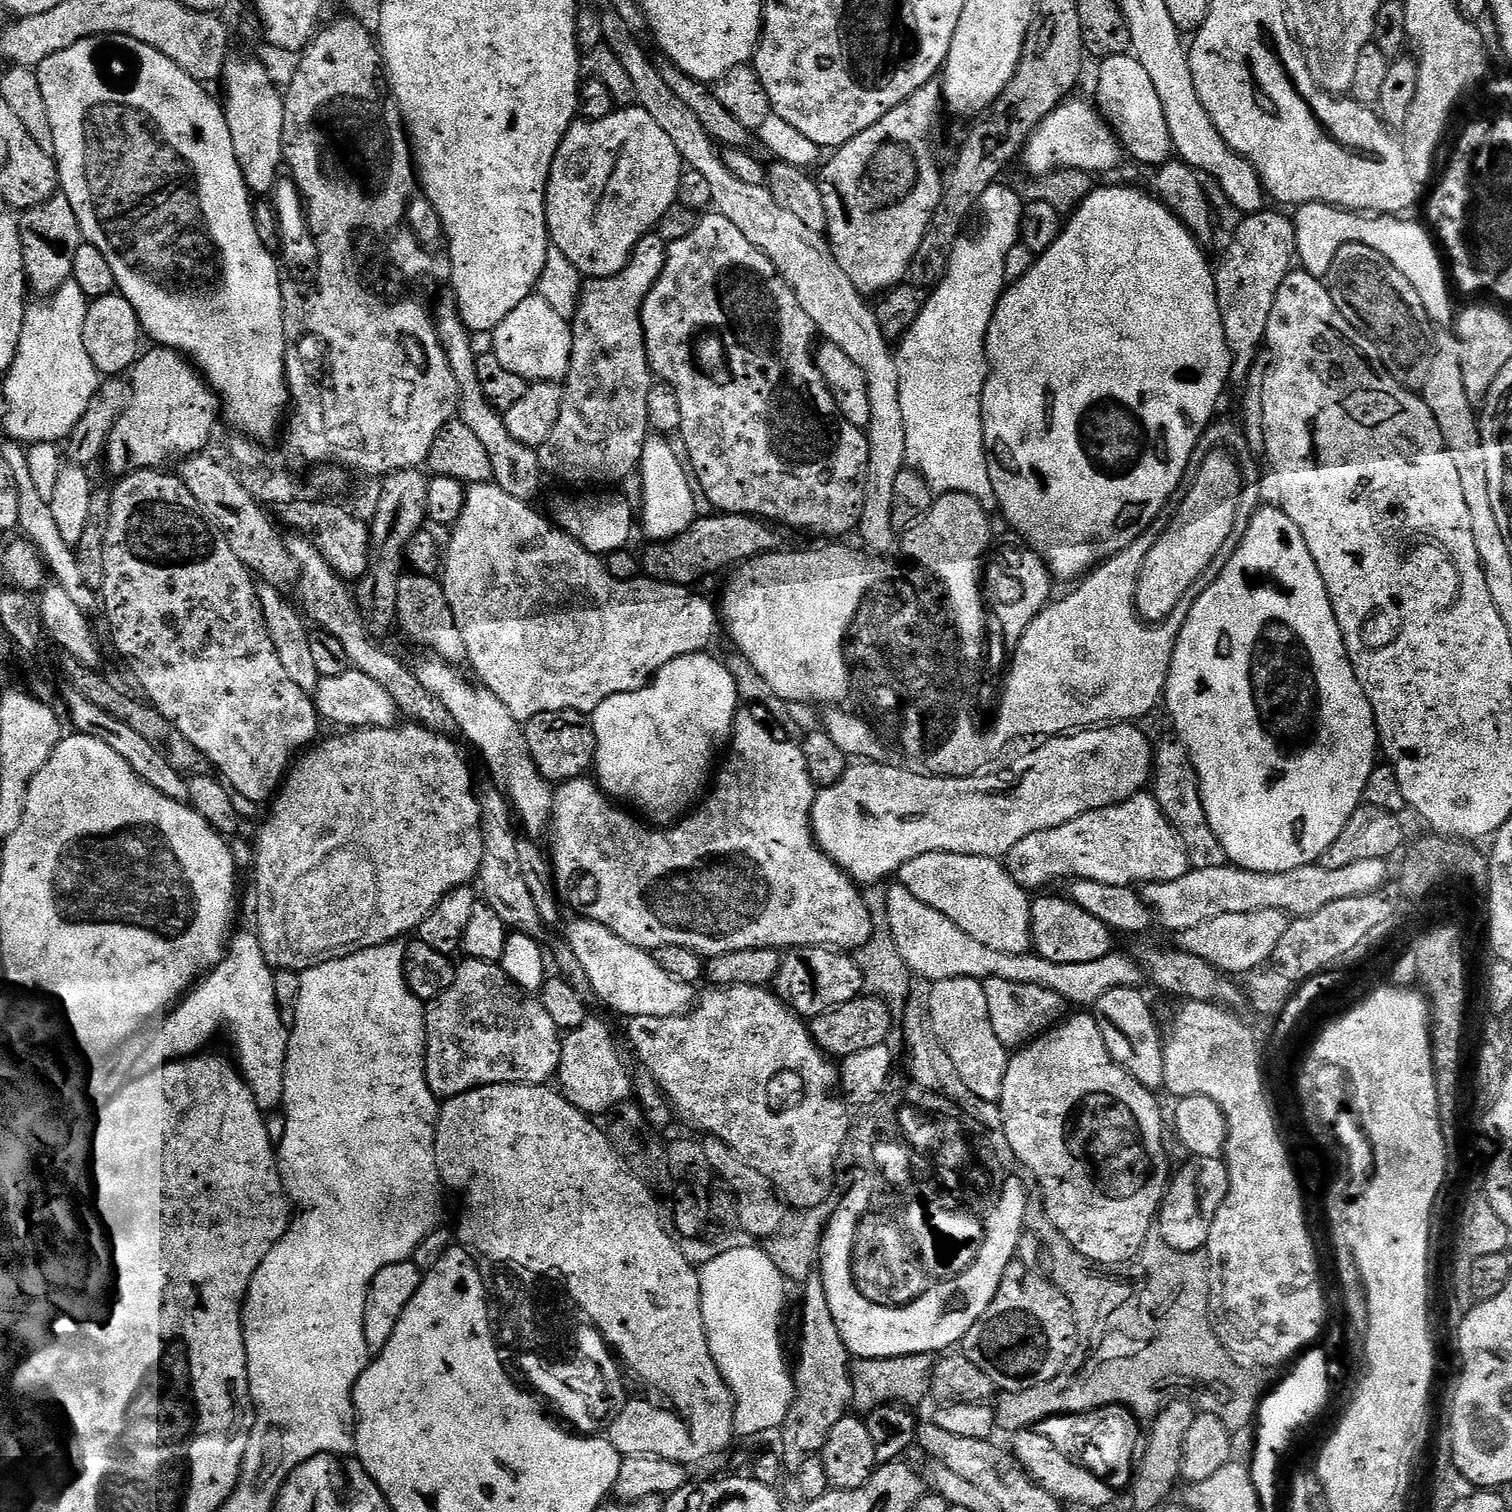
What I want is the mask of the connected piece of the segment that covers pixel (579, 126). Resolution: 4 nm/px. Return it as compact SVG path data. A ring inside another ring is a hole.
M624 106L597 120L577 119L554 154L546 190L546 226L551 247L562 250L581 277L610 278L628 265L640 239L655 229L662 214L676 203L682 161L662 126L639 106Z

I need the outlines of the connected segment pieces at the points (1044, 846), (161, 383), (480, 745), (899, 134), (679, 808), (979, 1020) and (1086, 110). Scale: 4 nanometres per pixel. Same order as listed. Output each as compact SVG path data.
M1148 790L1139 792L1136 796L1131 796L1126 802L1122 802L1121 804L1115 804L1109 808L1099 808L1093 812L1082 814L1078 818L1074 818L1070 822L1058 826L1054 830L1042 830L1038 834L1030 834L1026 838L1022 838L1022 842L1018 842L1018 846L1014 846L1008 851L1006 867L1010 875L1014 878L1014 882L1018 882L1018 886L1022 886L1029 890L1035 890L1035 888L1042 888L1038 890L1047 889L1044 887L1046 887L1047 884L1054 883L1055 880L1064 880L1063 882L1089 880L1090 882L1106 882L1106 886L1122 886L1123 888L1126 888L1129 886L1140 886L1145 882L1170 882L1174 878L1182 878L1190 870L1188 855L1182 846L1180 836L1176 832L1175 826L1165 818L1162 814L1162 810L1158 806L1156 797Z
M159 346L149 349L130 369L128 405L126 410L122 410L118 422L114 422L114 430L110 430L110 438L104 447L103 459L108 460L108 468L116 478L127 476L130 472L163 469L171 460L179 462L186 456L205 451L212 440L212 419L218 416L216 393L209 389L192 361L182 353Z
M433 654L425 656L425 660L414 668L422 686L450 710L457 722L459 735L464 735L480 751L481 758L488 763L487 775L493 781L502 782L503 793L518 817L519 827L524 827L523 831L528 834L536 834L534 832L540 832L543 828L545 831L552 818L554 792L549 781L542 778L530 754L530 746L526 746L526 734L521 721L516 720L506 706L502 706L501 700L490 689L473 682L467 675L464 677L455 663L448 663Z
M933 82L922 86L918 90L914 90L914 94L910 94L910 98L906 98L898 106L894 106L894 110L890 110L890 114L886 114L878 122L874 122L874 126L862 130L862 134L850 138L850 142L846 142L842 147L835 149L829 155L832 157L828 161L827 159L823 161L822 167L824 166L824 169L821 170L820 176L818 175L818 183L822 194L822 206L826 206L826 239L832 248L834 258L842 266L843 272L865 297L872 298L875 292L880 292L879 294L887 293L896 285L905 283L914 254L918 254L918 246L922 246L922 238L930 226L934 210L944 193L944 176L942 175L942 168L940 172L939 162L936 161L936 148L932 145L932 135L935 134L936 123L940 120L940 108L942 112L941 85Z
M702 651L674 658L674 662L659 668L644 687L606 698L590 716L596 735L594 776L600 789L613 801L631 806L637 813L644 812L643 819L656 826L677 823L693 807L692 799L701 795L700 787L707 785L713 775L716 748L723 749L732 738L741 699L729 670L708 655Z
M974 978L935 981L930 990L929 1012L934 1034L954 1062L958 1078L978 1098L997 1103L1002 1094L1002 1078L1006 1078L1010 1052L1002 1046L1002 1042L998 1042L998 1034L994 1034L983 983Z
M1069 98L1050 113L1032 131L1024 146L1022 161L1039 178L1057 170L1075 170L1077 173L1108 172L1122 157L1122 147L1108 121L1090 103L1083 104L1077 98Z

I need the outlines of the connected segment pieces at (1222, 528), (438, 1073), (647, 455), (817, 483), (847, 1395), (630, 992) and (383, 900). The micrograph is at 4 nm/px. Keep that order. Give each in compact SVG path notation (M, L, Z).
M1224 450L1208 453L1206 462L1202 462L1198 470L1198 478L1194 478L1194 486L1190 486L1186 498L1179 501L1172 524L1160 535L1158 542L1154 542L1150 554L1146 554L1142 562L1136 583L1136 614L1151 625L1161 624L1174 606L1182 602L1185 594L1201 583L1200 575L1233 539L1236 515L1240 512L1240 495L1245 495L1246 489L1237 457L1226 453Z
M470 959L463 963L457 967L452 985L441 996L427 1001L424 1010L424 1069L432 1093L438 1098L447 1098L491 1084L547 1085L551 1081L548 1079L551 1076L553 1079L560 1070L560 1028L554 1024L539 999L517 988L499 963L487 964Z
M649 435L644 443L638 469L638 479L642 485L642 505L644 504L644 532L652 542L674 539L678 534L687 531L698 516L697 493L694 491L689 469L685 461L681 457L680 461L675 450L664 440L667 439L663 435Z
M719 214L701 215L700 225L694 230L694 234L686 234L686 238L678 238L678 242L668 245L666 266L642 306L642 326L648 362L653 373L678 394L678 406L682 406L678 436L679 439L684 439L684 448L688 451L686 460L694 473L695 483L702 496L704 491L705 498L716 507L713 509L717 513L758 516L761 520L785 529L801 528L812 536L844 536L847 532L855 533L859 529L864 501L864 479L868 473L867 435L861 429L850 426L850 422L842 418L838 406L829 403L832 395L822 378L820 367L816 365L814 355L818 333L806 310L802 310L802 306L798 304L794 290L783 280L766 253L754 246L729 218Z
M812 1272L802 1290L799 1362L793 1371L795 1396L778 1434L783 1467L792 1472L800 1468L807 1455L817 1455L824 1448L831 1430L847 1415L853 1396L850 1353L830 1313L823 1275Z
M572 918L568 924L566 944L572 948L575 957L582 964L590 992L593 992L606 1007L621 1012L624 1018L683 1016L697 999L698 992L693 985L678 982L670 978L670 974L662 974L651 951L630 946L630 942L622 942L622 938L618 938L598 922Z
M404 722L395 728L344 730L339 734L341 736L332 736L329 740L321 739L315 747L305 751L295 761L278 795L271 801L272 813L269 814L260 837L254 840L254 869L256 868L254 931L262 942L262 954L266 962L274 970L280 971L281 968L284 972L299 974L314 966L346 958L370 946L391 944L415 933L420 923L434 910L434 906L438 906L438 902L446 898L446 894L450 894L455 888L471 885L477 879L479 864L482 862L483 840L479 798L474 781L472 782L472 768L468 765L467 754L455 744L456 740L451 735L431 732L423 725L413 722Z

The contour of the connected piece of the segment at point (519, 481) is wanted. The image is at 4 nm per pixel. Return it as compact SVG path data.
M447 294L434 307L434 323L436 333L441 344L444 345L444 353L450 362L450 370L454 370L454 378L458 382L460 391L459 419L464 421L470 430L474 430L475 436L482 442L482 447L486 454L490 454L490 466L492 467L492 480L501 488L506 490L506 494L513 498L535 501L535 496L540 492L540 483L546 480L546 473L540 467L540 454L537 449L526 446L506 430L506 422L503 415L495 412L486 402L486 394L482 394L482 385L478 382L478 366L476 358L477 349L464 349L463 344L468 344L474 340L473 333L469 332L460 317L460 307L456 304L455 295Z

